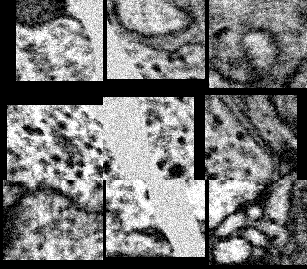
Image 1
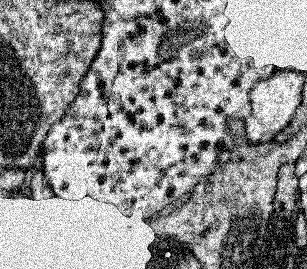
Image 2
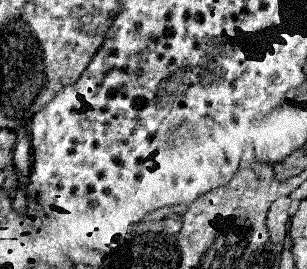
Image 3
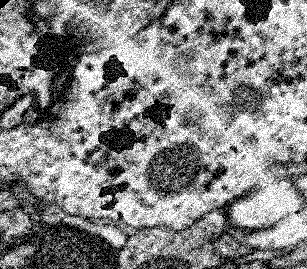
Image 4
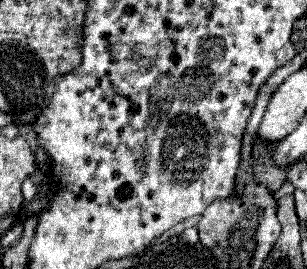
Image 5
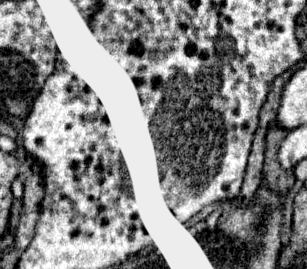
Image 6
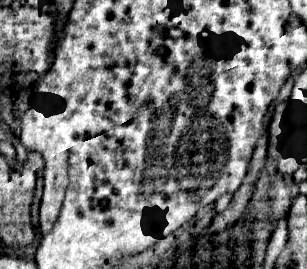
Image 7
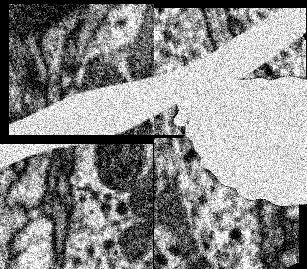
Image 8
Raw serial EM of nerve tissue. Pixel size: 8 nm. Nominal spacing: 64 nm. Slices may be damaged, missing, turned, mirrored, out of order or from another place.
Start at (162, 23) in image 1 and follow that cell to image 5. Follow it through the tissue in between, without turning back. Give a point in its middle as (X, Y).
(288, 105)

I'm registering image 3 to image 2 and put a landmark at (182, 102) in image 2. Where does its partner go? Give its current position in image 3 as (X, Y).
(185, 115)

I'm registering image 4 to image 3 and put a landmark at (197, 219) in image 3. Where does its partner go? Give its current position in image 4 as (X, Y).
(137, 243)

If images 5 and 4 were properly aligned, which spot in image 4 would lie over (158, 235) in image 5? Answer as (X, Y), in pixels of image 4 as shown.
(95, 218)

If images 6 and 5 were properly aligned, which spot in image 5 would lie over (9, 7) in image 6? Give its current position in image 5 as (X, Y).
(16, 3)

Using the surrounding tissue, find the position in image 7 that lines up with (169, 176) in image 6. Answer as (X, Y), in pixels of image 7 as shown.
(170, 176)

